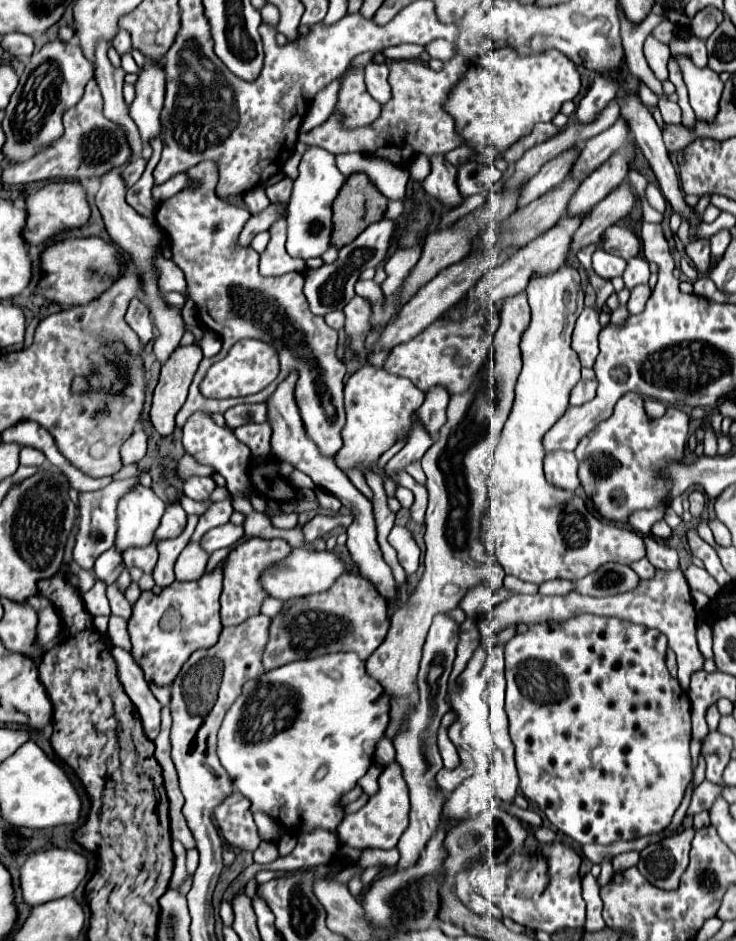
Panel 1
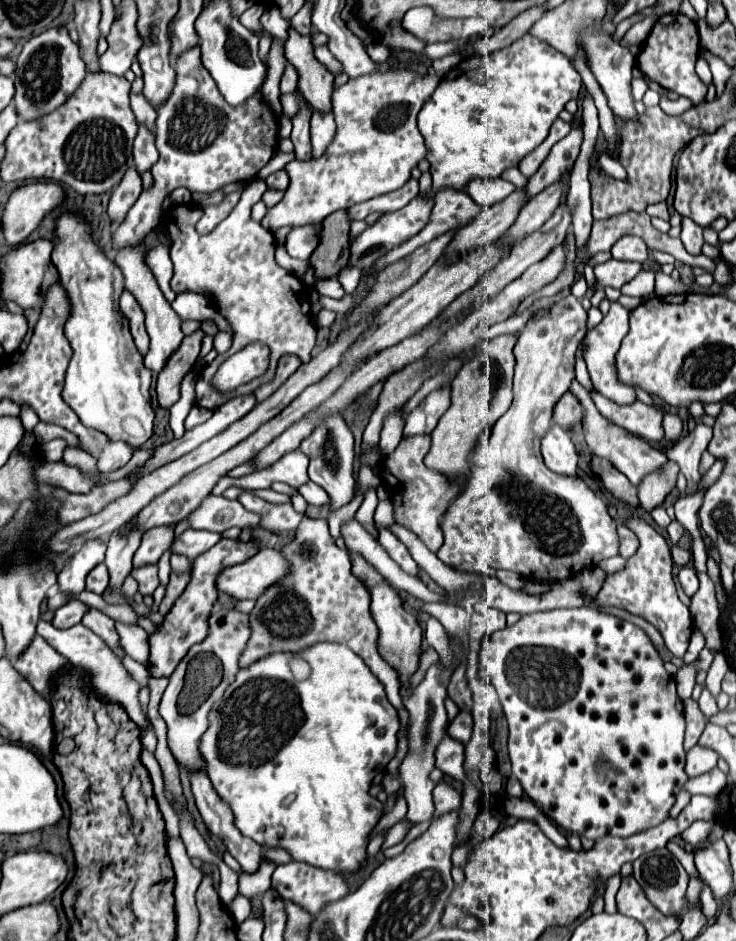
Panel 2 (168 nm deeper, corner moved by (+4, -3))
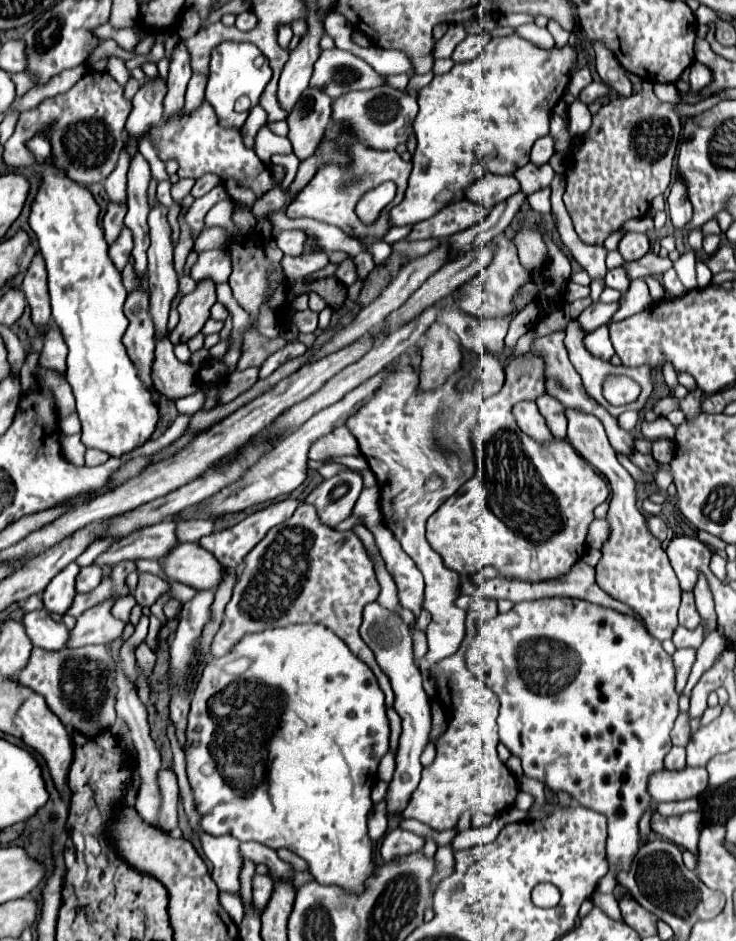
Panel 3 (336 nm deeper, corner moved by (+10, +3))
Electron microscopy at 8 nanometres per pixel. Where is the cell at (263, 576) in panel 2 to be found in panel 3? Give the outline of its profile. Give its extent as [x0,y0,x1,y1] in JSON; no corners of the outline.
[165,542,225,590]

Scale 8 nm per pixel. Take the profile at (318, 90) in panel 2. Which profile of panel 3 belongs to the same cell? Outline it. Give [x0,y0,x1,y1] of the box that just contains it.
[287,88,331,160]

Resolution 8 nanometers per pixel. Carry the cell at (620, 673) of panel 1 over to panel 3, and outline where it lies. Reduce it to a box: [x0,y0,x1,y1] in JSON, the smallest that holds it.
[465,598,679,872]

